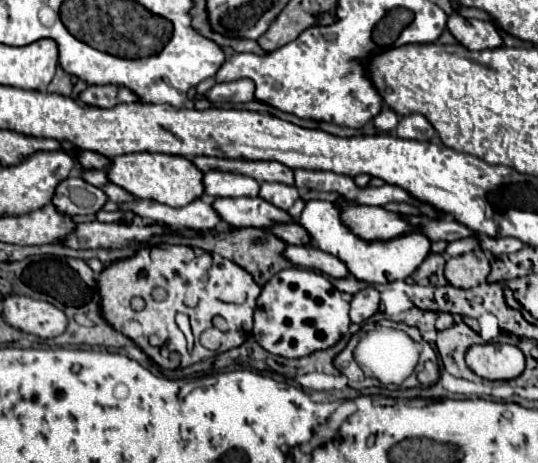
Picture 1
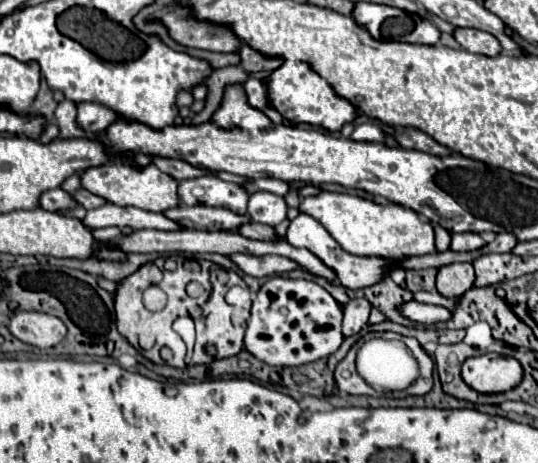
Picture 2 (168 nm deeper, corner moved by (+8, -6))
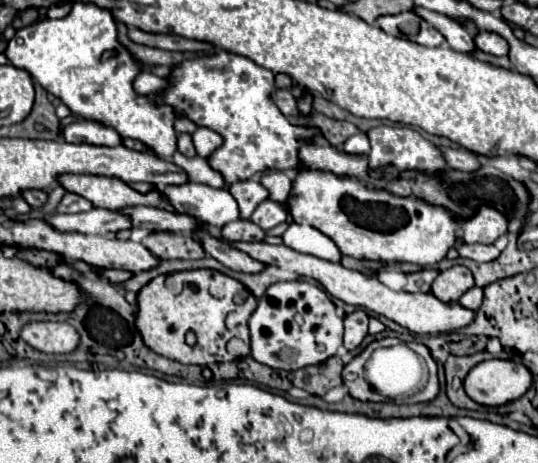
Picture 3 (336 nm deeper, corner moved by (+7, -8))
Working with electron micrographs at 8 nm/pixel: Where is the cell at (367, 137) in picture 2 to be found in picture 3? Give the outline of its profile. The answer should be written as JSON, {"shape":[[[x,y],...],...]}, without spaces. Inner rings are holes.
{"shape":[[[364,132],[350,136],[344,144],[344,152],[348,152],[348,154],[368,154],[368,136],[364,136]]]}

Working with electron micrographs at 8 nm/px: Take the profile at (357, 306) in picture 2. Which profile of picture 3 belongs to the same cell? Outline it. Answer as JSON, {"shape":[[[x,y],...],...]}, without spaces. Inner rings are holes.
{"shape":[[[358,308],[344,318],[344,346],[348,350],[358,348],[366,334],[368,334],[368,314]]]}

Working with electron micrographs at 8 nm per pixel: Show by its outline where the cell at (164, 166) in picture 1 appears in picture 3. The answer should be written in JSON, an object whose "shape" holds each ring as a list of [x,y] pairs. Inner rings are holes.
{"shape":[[[64,174],[58,178],[58,184],[62,184],[68,192],[84,196],[94,206],[108,210],[122,210],[134,206],[160,206],[162,202],[160,190],[148,190],[146,194],[142,194],[130,188],[120,178]]]}

